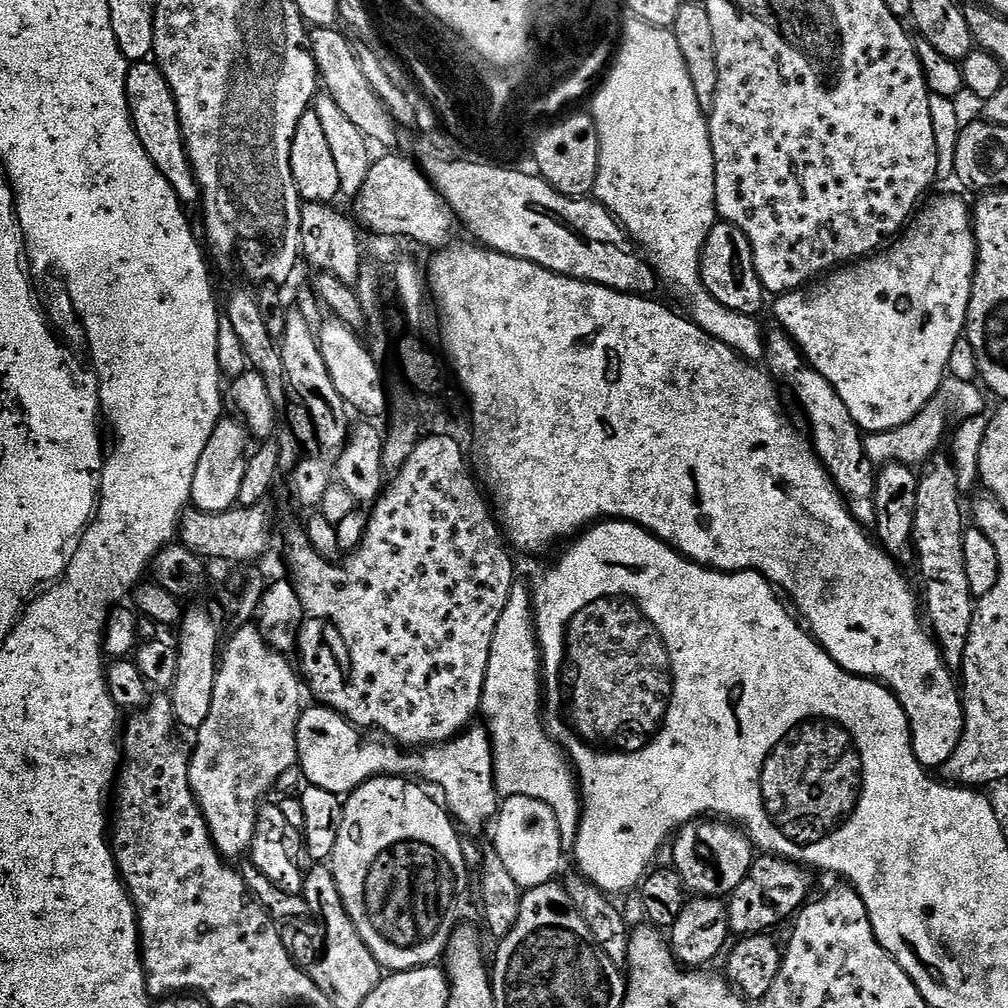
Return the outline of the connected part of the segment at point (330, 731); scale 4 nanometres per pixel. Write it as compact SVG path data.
M305 707L296 724L298 772L308 779L311 787L330 790L330 794L344 798L376 776L419 778L437 784L444 791L443 803L461 829L480 832L484 823L488 820L488 824L496 816L496 769L492 767L492 737L487 727L469 726L460 735L442 744L425 747L423 751L405 750L383 739L371 740L368 737L371 735L365 734L333 708L315 707Z

